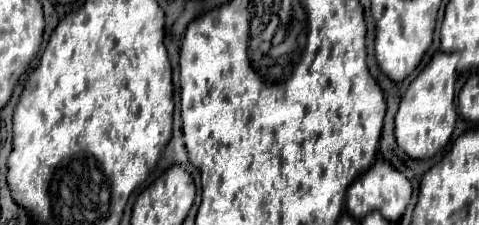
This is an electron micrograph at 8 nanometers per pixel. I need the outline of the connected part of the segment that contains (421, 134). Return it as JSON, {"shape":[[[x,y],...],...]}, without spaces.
{"shape":[[[438,51],[430,63],[418,73],[418,77],[410,83],[406,95],[400,101],[400,109],[396,113],[396,143],[402,151],[406,151],[412,159],[430,159],[438,151],[446,147],[452,137],[458,107],[454,103],[454,83],[456,83],[456,53]]]}

